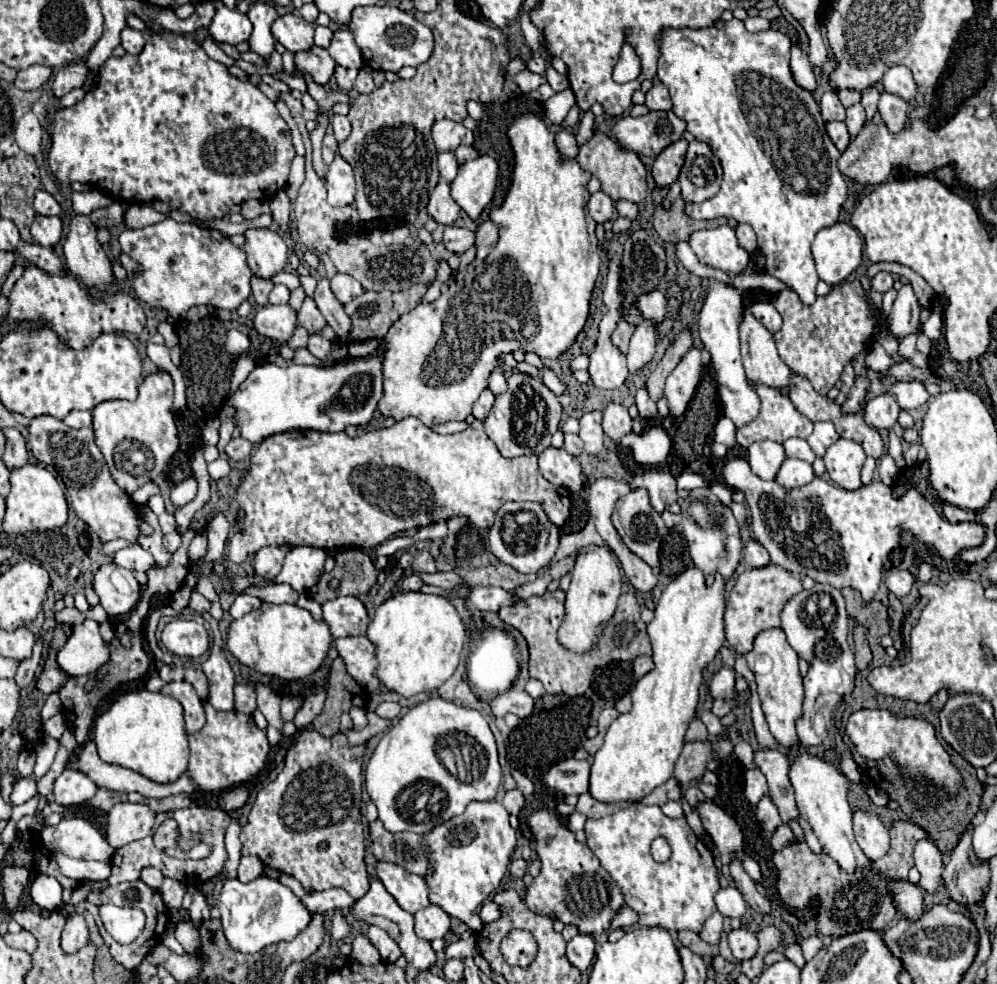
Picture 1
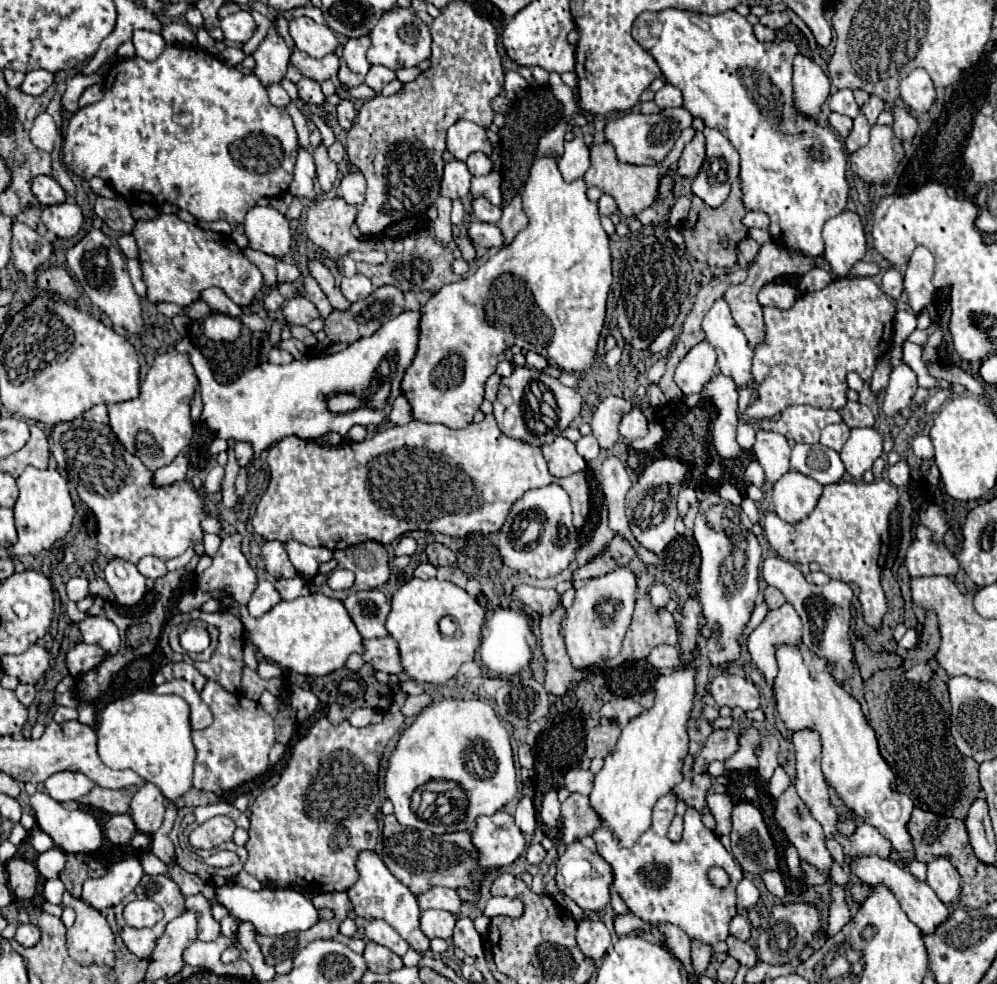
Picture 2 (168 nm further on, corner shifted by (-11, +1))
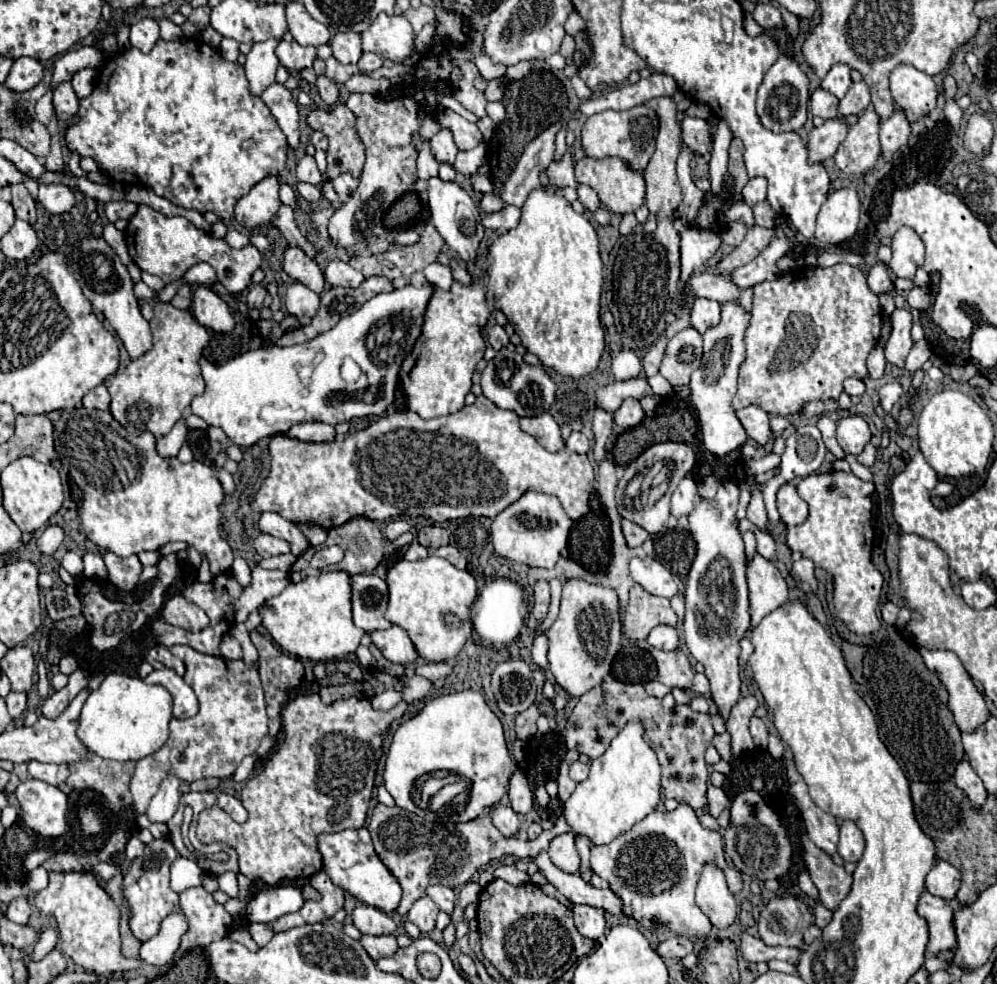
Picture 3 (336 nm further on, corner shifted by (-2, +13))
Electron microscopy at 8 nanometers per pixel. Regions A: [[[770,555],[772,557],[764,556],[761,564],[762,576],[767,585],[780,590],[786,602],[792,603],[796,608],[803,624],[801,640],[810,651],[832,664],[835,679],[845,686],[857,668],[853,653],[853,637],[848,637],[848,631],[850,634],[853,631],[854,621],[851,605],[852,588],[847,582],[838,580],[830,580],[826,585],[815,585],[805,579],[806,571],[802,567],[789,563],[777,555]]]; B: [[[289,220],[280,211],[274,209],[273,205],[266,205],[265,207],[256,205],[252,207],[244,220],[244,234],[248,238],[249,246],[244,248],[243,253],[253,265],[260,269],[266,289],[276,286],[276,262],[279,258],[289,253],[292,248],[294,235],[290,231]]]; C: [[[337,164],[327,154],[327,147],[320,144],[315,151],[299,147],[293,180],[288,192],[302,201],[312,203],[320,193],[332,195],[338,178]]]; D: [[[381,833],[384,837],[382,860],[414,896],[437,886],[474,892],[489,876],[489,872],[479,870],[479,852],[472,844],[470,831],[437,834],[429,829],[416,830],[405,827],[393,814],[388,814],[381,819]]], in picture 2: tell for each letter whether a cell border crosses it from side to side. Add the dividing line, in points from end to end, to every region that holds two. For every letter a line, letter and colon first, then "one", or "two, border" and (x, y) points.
A: one
B: two, border (248, 246), (270, 254), (277, 259)
C: two, border (313, 152), (312, 157), (316, 170), (315, 184), (320, 192)
D: one

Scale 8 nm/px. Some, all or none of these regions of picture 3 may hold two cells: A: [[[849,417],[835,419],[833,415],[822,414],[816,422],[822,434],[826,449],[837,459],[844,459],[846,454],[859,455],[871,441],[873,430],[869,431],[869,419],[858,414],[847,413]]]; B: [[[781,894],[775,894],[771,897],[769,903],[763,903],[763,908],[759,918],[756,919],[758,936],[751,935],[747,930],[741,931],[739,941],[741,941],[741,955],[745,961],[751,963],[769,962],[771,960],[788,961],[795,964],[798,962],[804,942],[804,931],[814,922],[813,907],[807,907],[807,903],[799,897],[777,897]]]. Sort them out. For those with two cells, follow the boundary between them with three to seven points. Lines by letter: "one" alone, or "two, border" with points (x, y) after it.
A: two, border (837, 419), (835, 422), (835, 439), (845, 454)
B: two, border (758, 935), (767, 945), (792, 946), (800, 950)

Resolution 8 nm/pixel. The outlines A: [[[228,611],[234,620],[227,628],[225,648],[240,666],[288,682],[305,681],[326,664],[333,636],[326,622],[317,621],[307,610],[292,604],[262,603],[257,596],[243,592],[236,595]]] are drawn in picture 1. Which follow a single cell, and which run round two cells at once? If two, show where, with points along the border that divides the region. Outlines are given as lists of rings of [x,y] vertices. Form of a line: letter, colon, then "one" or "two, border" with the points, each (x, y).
A: two, border (261, 602), (256, 609), (234, 619)

